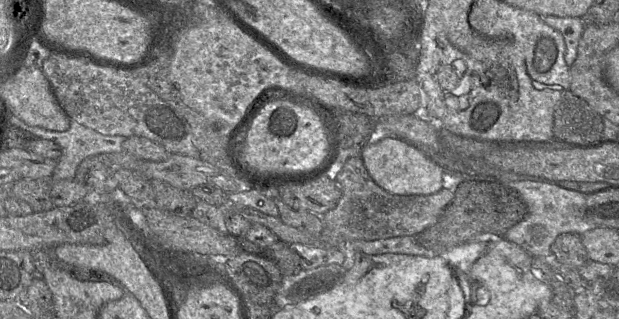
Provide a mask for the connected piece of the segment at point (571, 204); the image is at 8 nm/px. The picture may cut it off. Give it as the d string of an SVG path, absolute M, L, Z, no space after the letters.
M528 180L502 184L515 189L527 205L525 218L508 229L504 238L521 246L532 257L551 259L551 244L561 233L582 235L584 232L598 227L594 222L587 221L581 216L581 206L586 200L586 194L583 192L565 189L550 183Z

